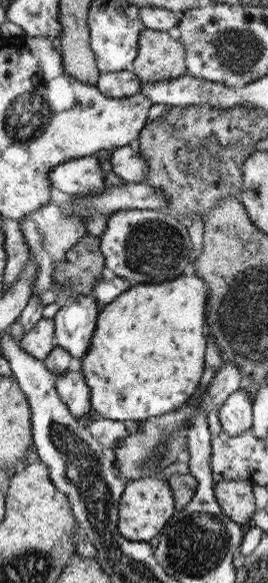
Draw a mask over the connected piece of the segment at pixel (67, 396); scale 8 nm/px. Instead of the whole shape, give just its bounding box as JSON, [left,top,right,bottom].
[54,371,95,423]

